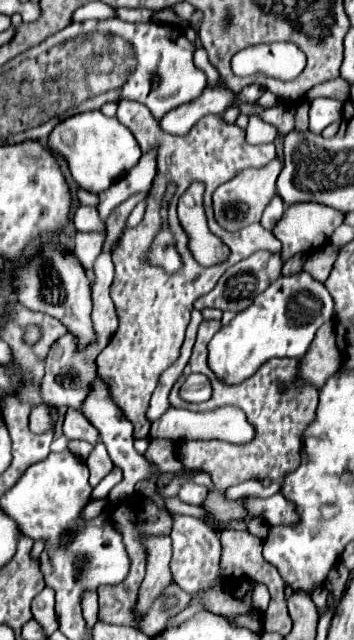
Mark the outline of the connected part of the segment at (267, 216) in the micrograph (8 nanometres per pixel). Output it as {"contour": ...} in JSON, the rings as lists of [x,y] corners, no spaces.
{"contour":[[[274,196],[272,202],[266,206],[264,210],[264,216],[262,216],[262,226],[266,230],[272,230],[276,226],[276,222],[282,218],[284,214],[285,205],[284,202],[280,202],[280,196]]]}

